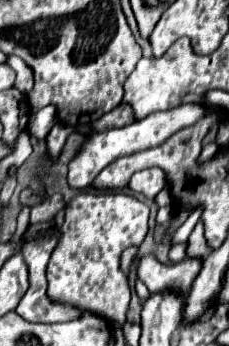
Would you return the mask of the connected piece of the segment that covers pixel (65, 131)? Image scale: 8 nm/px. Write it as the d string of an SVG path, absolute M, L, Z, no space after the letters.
M57 123L46 137L46 144L49 155L57 160L67 138L74 132L74 128L66 124Z

